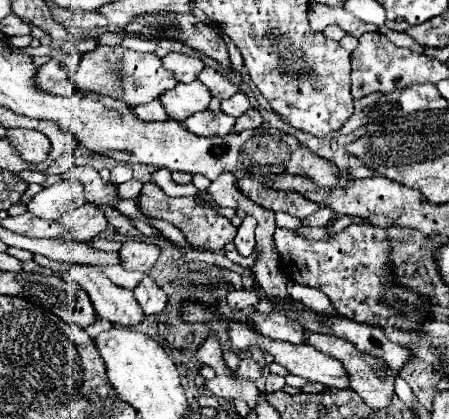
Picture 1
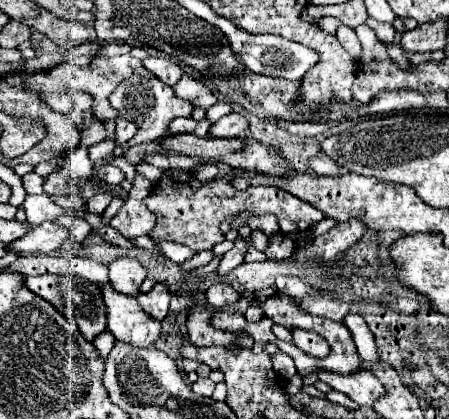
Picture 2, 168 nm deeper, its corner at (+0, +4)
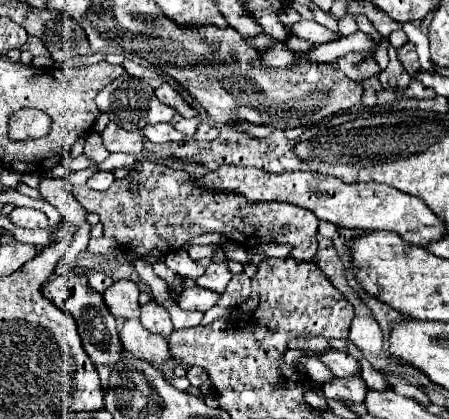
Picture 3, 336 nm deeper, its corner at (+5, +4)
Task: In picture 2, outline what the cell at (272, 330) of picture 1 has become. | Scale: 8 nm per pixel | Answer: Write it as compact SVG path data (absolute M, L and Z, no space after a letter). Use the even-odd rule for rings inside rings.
M296 328L296 330L292 330L292 340L300 350L304 350L310 356L316 356L316 358L326 358L328 356L328 344L316 332Z

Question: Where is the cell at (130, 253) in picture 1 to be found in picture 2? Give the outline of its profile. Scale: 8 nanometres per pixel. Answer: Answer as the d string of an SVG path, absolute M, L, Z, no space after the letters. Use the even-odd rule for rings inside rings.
M132 256L116 258L108 268L110 268L110 284L118 292L124 292L130 296L138 294L138 286L142 284L142 280L148 274L146 268L142 266L142 262Z

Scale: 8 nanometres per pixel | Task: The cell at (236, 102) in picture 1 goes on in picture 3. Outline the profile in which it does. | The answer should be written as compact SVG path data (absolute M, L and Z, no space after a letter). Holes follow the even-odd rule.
M195 116L195 118L189 118L189 120L179 120L179 122L175 124L175 128L177 128L179 132L183 132L185 136L193 138L193 134L195 134L195 130L197 130L197 124L199 124L199 118Z

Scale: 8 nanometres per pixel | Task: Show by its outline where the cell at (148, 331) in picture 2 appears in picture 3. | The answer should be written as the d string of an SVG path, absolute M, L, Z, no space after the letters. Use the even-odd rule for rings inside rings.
M125 320L119 330L119 338L127 352L149 364L163 364L173 358L167 338L145 330L139 320Z

